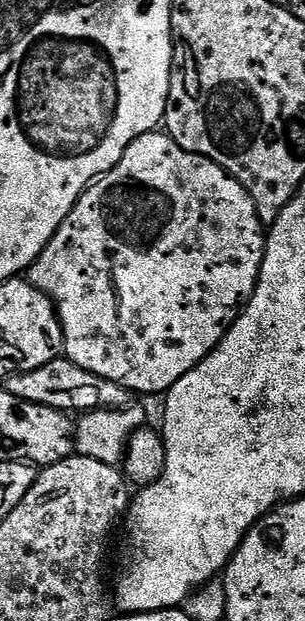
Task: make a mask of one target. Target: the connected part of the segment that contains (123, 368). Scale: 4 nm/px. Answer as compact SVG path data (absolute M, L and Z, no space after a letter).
M155 131L136 138L124 151L120 163L116 163L112 171L99 177L82 192L82 198L74 204L68 219L64 219L56 235L52 235L42 254L30 266L28 280L42 293L47 293L54 302L64 331L65 356L72 363L76 363L76 367L84 367L84 371L92 371L92 375L100 375L100 379L129 389L134 395L138 393L165 395L175 383L184 379L184 375L188 375L188 371L192 371L192 367L199 365L234 326L238 314L245 309L250 296L254 293L265 254L264 226L262 220L258 218L254 200L250 198L245 187L216 163L184 151L184 147L180 147L165 132Z

